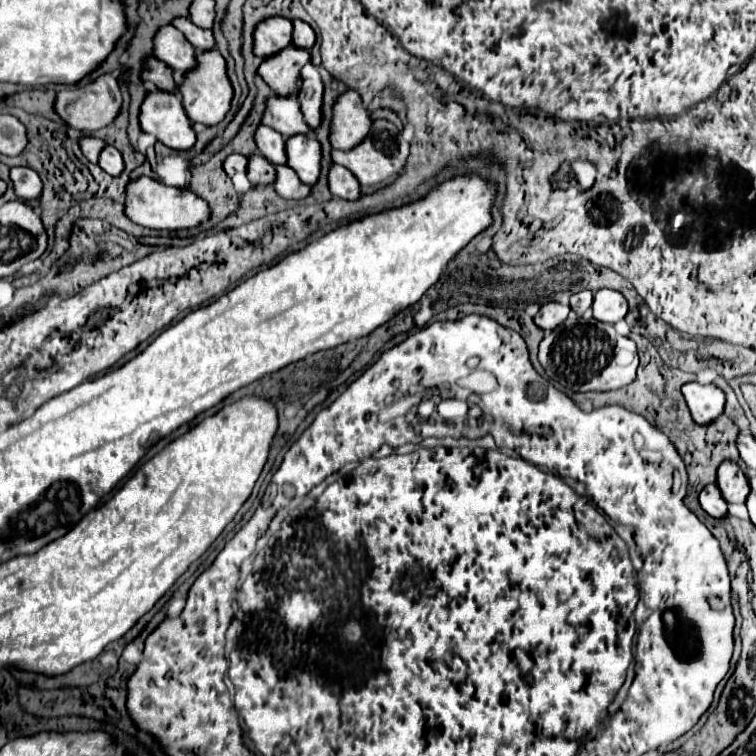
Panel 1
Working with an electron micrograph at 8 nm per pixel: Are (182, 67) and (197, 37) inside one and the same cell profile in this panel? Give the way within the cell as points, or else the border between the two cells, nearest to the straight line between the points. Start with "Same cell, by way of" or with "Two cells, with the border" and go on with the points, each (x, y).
Two cells, with the border (172, 23), (172, 26), (175, 26), (182, 32), (186, 40), (194, 46), (197, 53)

